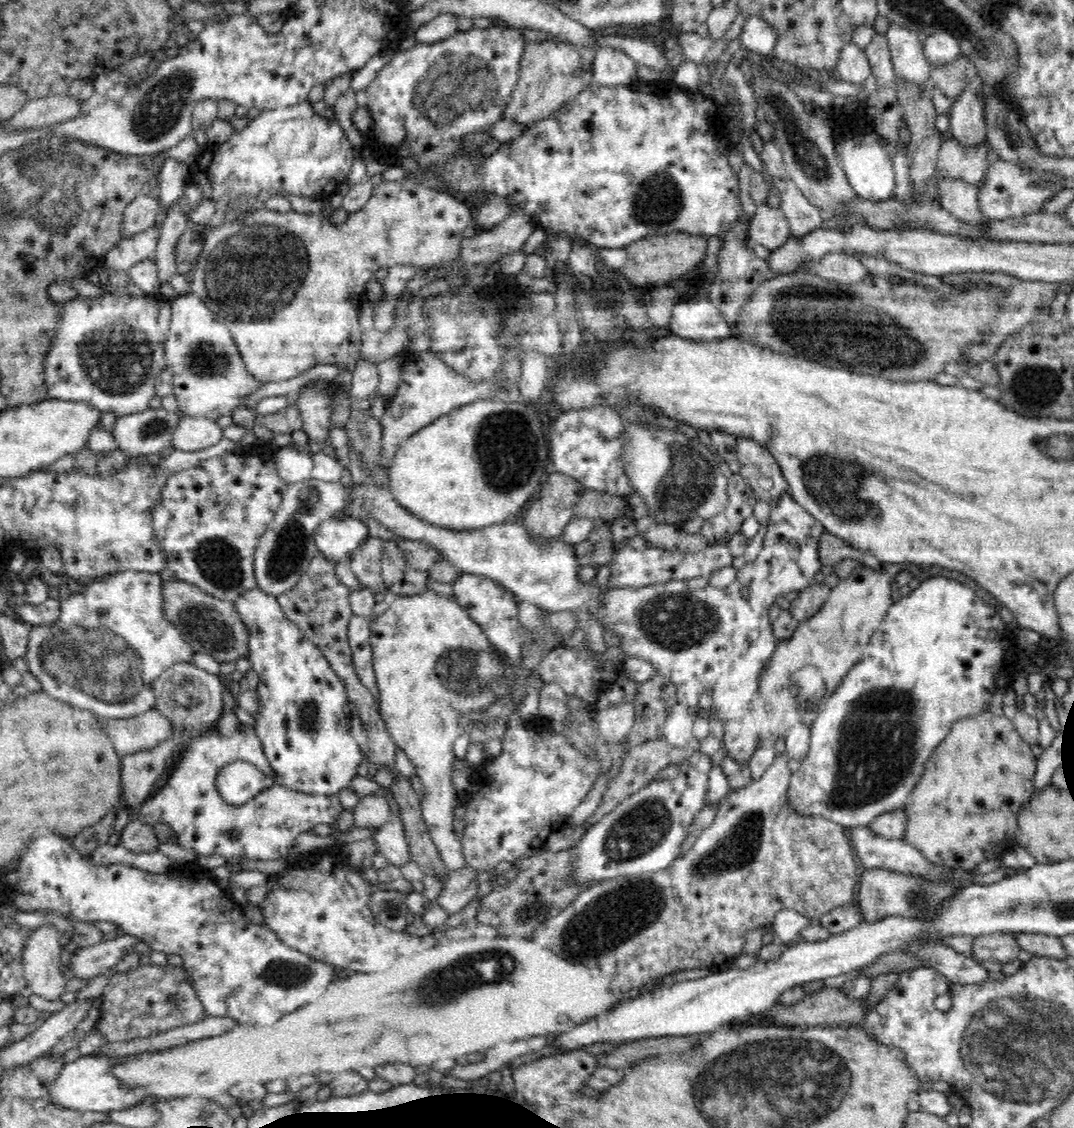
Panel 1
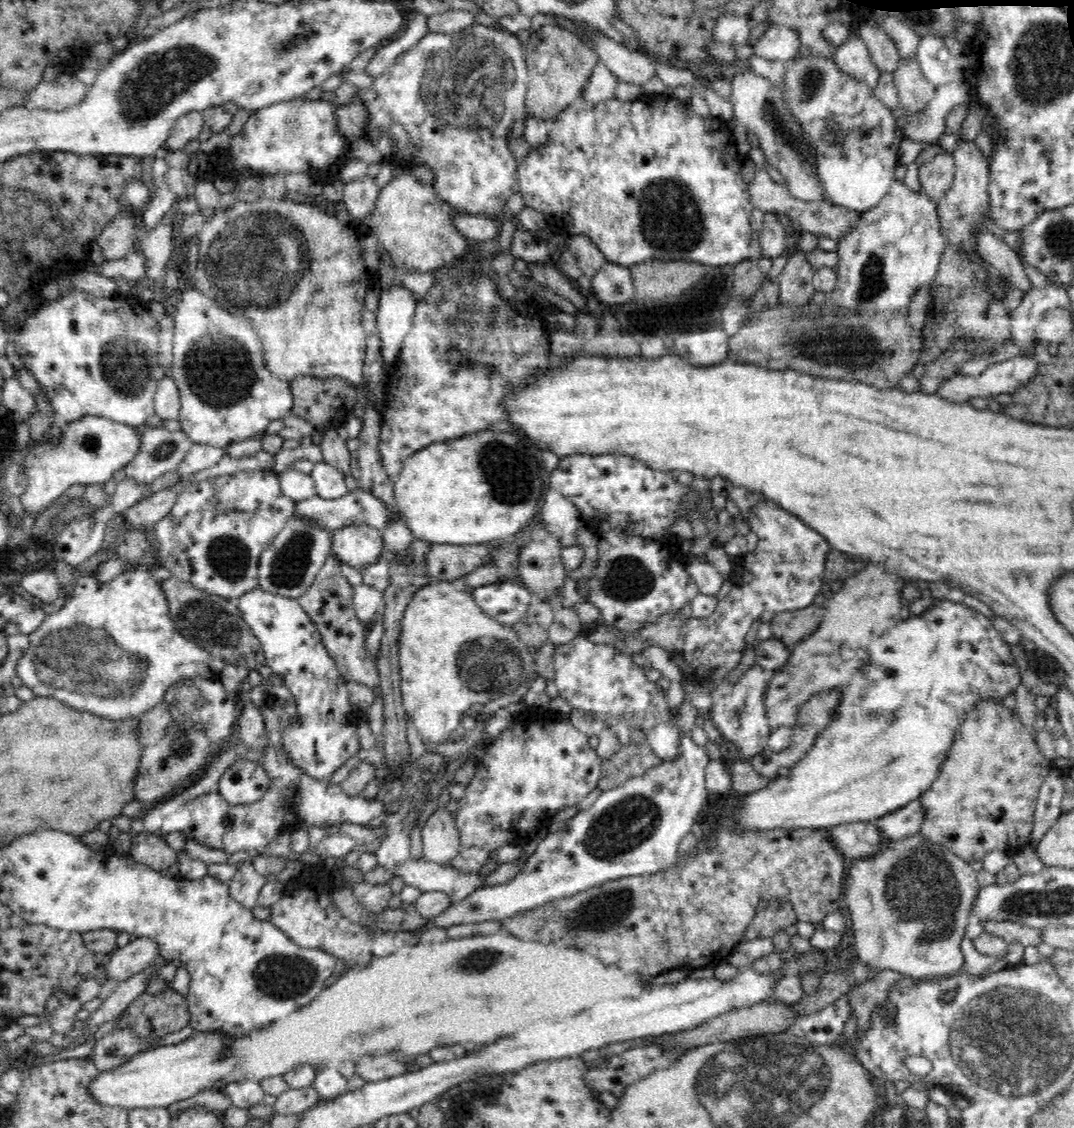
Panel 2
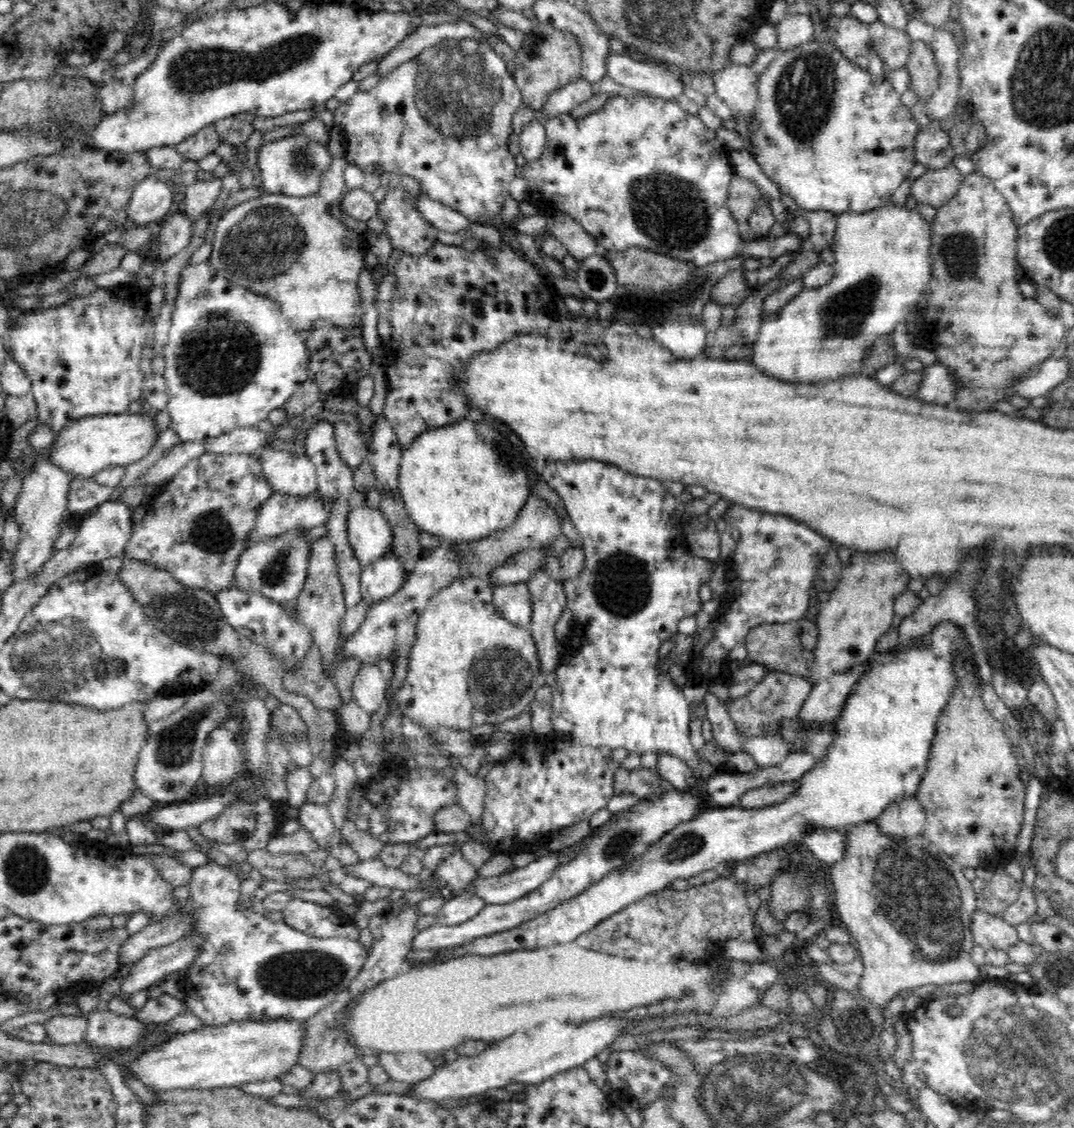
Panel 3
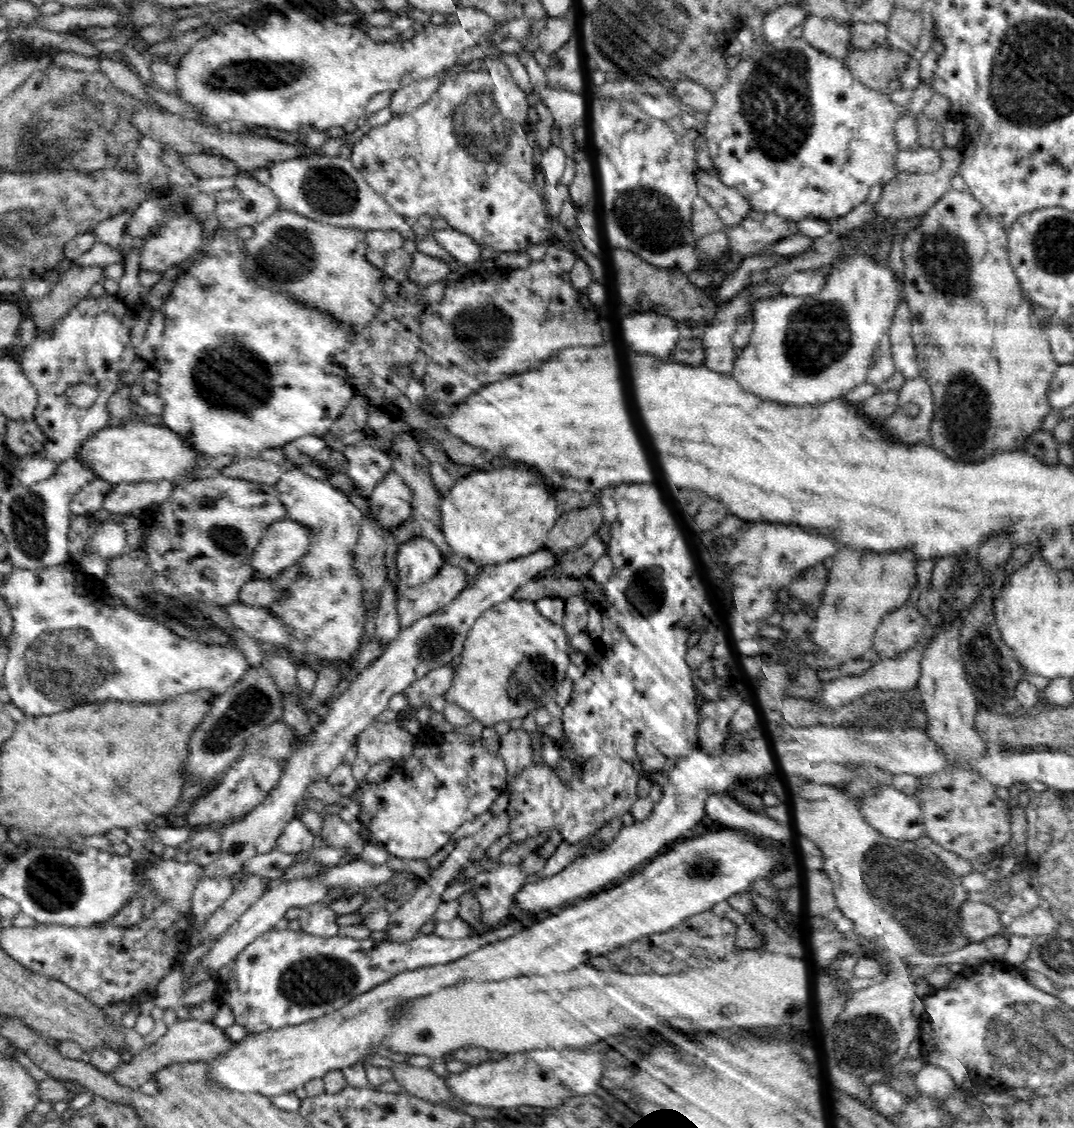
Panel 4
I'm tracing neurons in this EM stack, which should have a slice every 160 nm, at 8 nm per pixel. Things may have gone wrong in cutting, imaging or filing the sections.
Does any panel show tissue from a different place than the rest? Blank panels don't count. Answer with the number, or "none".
none

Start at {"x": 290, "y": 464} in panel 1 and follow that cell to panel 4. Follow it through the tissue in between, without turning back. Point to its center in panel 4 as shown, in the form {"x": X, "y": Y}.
{"x": 325, "y": 609}

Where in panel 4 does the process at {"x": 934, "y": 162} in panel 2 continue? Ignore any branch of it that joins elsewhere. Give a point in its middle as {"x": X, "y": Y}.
{"x": 907, "y": 197}

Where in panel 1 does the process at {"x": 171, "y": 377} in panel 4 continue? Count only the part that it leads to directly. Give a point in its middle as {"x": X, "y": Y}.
{"x": 211, "y": 380}

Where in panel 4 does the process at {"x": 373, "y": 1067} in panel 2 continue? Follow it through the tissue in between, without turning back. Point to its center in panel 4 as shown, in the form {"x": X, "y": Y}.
{"x": 422, "y": 1083}

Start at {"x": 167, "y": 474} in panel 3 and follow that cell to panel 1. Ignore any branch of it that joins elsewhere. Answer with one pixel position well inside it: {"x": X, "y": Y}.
{"x": 190, "y": 433}

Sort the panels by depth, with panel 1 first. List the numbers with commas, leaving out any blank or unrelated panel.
1, 2, 3, 4

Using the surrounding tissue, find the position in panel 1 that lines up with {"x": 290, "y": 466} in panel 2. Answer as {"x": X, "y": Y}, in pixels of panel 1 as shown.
{"x": 280, "y": 460}

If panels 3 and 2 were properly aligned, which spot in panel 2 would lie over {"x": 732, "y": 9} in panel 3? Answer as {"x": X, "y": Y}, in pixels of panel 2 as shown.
{"x": 739, "y": 13}

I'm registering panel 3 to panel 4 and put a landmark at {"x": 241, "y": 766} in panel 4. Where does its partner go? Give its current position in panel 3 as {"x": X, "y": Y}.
{"x": 215, "y": 764}

